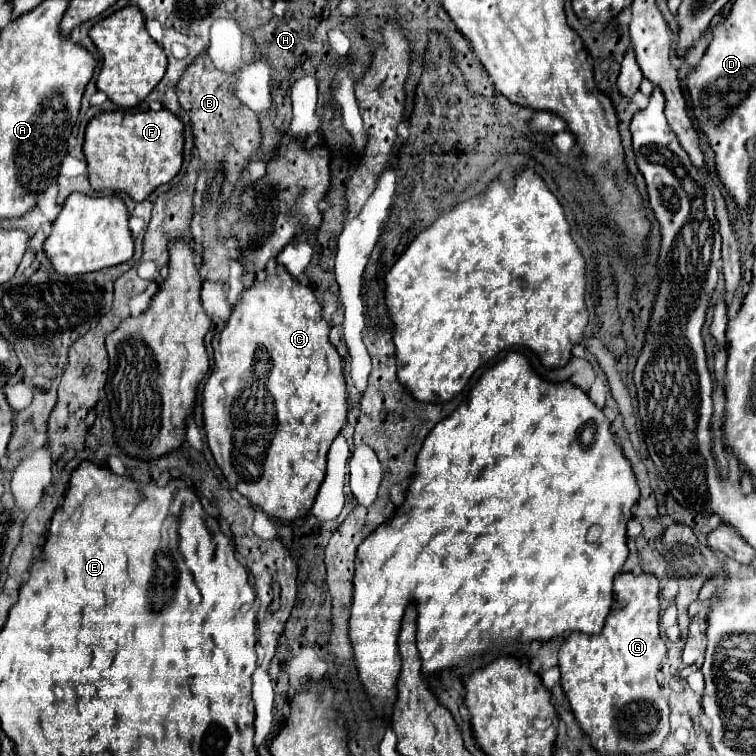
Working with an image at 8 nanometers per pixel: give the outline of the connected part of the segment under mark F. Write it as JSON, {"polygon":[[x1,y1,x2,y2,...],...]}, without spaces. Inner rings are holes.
{"polygon":[[170,111,102,113,86,125,84,157,88,163,88,181,94,191,112,189,130,195,136,203,144,201,156,187,168,183,182,165,182,121]]}

